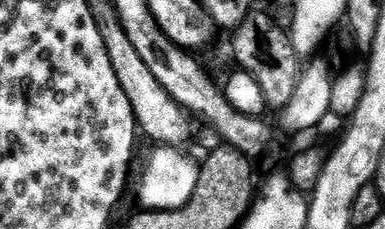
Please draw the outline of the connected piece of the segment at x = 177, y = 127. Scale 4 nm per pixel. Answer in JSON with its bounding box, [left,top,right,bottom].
[103,26,189,149]

